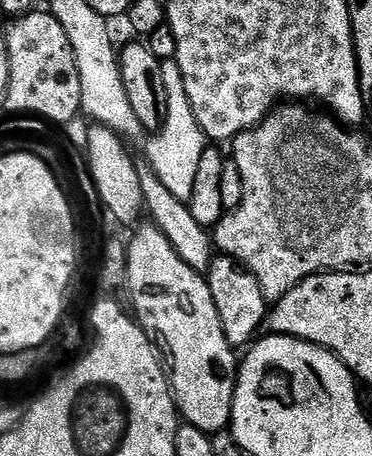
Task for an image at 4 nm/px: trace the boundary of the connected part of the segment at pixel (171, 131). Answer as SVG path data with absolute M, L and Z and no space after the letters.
M176 60L162 62L163 84L167 87L169 110L165 126L145 145L144 160L159 175L163 187L175 195L175 199L188 202L191 190L195 187L195 170L199 167L199 155L207 147L207 138L195 119L195 111L191 111L191 99L187 99L187 87L183 84L183 75L179 71Z

